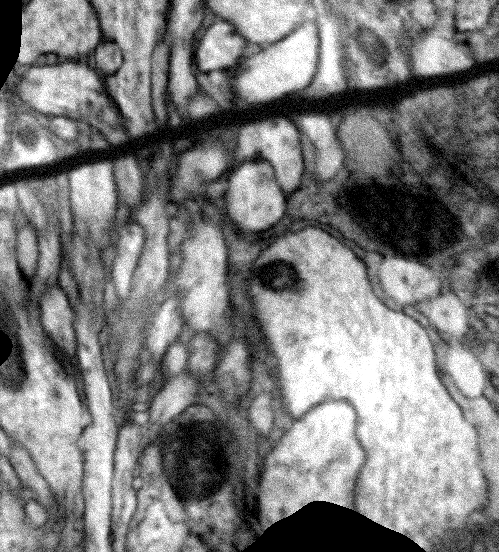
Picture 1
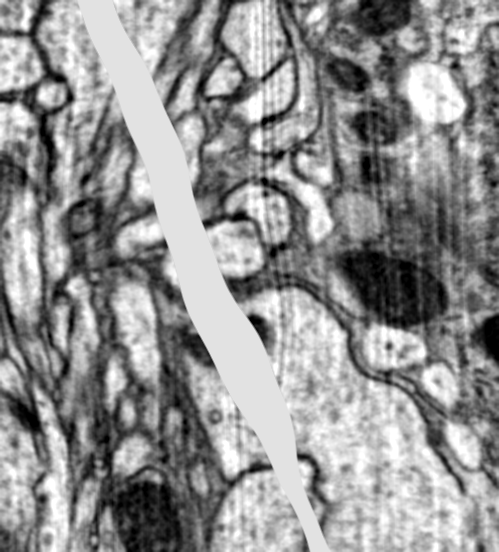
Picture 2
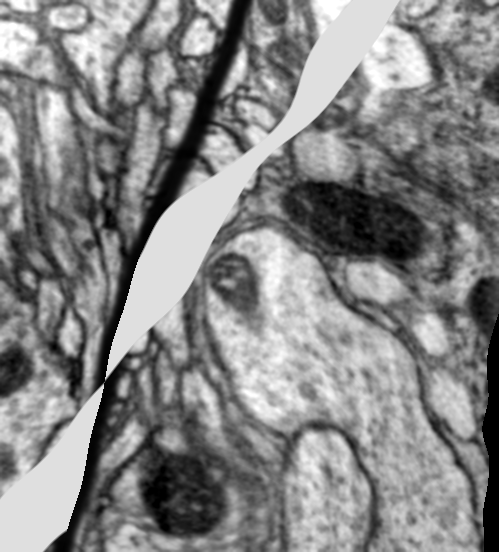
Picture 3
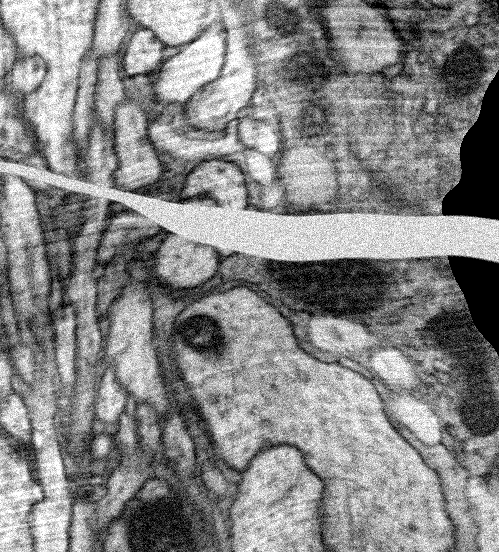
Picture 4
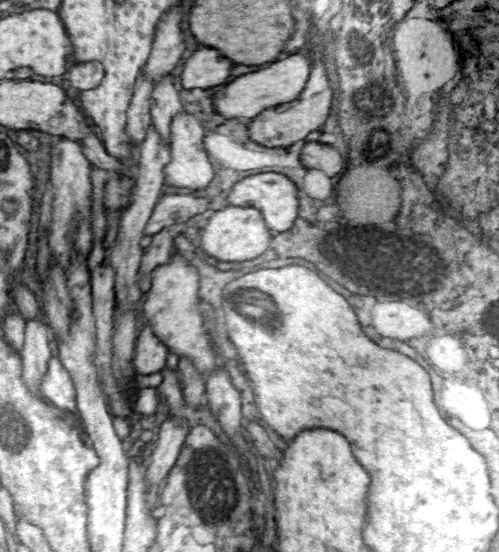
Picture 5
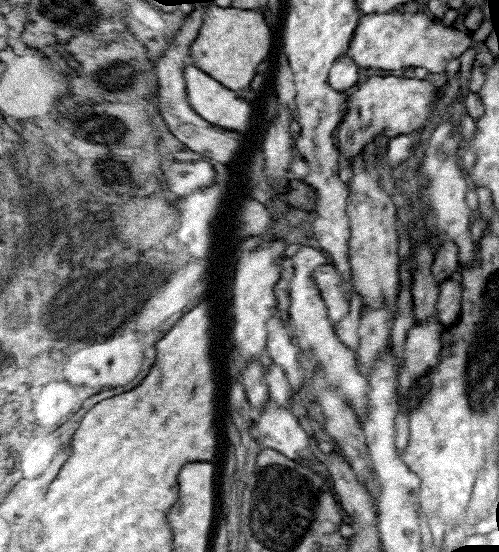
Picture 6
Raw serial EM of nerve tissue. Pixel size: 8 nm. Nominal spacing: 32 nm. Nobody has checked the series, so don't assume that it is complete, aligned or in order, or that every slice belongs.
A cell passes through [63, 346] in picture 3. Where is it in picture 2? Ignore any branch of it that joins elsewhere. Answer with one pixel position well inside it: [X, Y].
[13, 384]

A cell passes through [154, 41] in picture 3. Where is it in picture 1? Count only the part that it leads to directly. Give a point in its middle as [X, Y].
[185, 15]

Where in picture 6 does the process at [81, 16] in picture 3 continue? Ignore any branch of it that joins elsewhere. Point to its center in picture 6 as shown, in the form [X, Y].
[343, 74]

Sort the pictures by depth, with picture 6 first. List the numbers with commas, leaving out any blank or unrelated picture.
6, 2, 1, 4, 5, 3

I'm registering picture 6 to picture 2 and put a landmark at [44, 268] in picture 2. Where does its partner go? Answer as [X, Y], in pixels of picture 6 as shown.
[345, 240]

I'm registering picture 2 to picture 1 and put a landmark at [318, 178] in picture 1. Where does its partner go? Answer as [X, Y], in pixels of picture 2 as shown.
[309, 240]

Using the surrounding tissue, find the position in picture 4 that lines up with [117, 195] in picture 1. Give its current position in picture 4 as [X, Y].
[50, 276]

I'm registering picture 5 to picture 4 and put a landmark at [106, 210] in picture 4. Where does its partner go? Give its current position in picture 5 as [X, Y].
[158, 190]

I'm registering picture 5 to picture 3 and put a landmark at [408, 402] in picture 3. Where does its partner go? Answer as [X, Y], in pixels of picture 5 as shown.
[419, 406]

